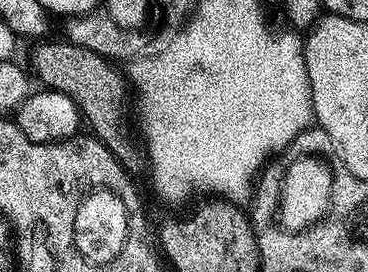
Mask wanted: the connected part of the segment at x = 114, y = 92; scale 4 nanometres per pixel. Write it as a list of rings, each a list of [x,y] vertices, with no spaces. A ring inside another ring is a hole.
[[[65,40],[59,42],[37,43],[34,54],[34,70],[43,87],[66,94],[78,105],[79,115],[91,126],[89,128],[95,138],[117,156],[122,156],[126,150],[126,138],[122,135],[122,104],[126,98],[127,85],[113,70],[111,63],[101,58],[96,52],[88,48],[80,48],[76,44]]]

